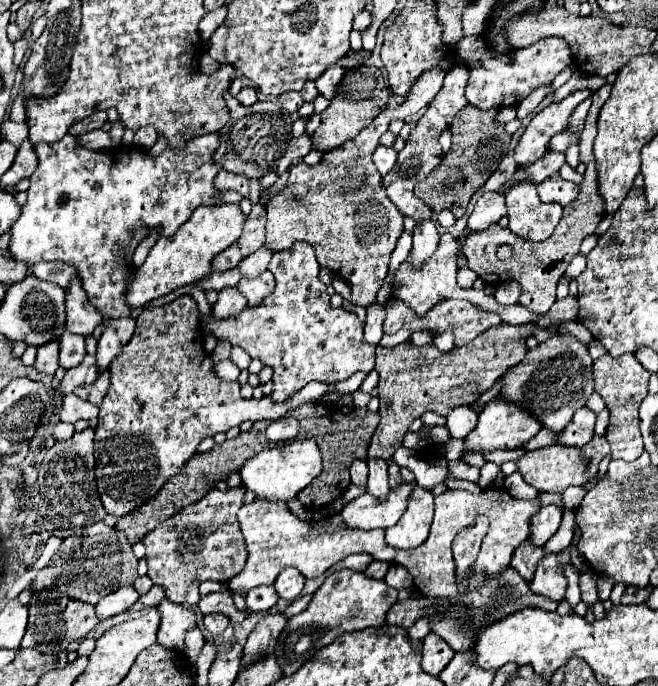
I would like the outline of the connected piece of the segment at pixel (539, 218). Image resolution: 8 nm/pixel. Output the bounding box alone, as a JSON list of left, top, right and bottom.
[506,182,562,242]

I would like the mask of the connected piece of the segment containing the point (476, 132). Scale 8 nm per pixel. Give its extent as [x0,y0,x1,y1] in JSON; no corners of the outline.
[416,104,512,218]

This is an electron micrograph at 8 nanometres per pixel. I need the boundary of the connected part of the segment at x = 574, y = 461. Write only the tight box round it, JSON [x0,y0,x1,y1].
[518,436,610,492]

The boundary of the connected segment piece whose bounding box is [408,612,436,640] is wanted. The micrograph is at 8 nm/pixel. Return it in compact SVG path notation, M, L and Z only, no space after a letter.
M432 612L430 616L424 616L422 620L416 620L416 624L408 630L408 636L414 638L414 640L422 640L430 632L430 620L432 620L432 616L436 616L436 614Z

